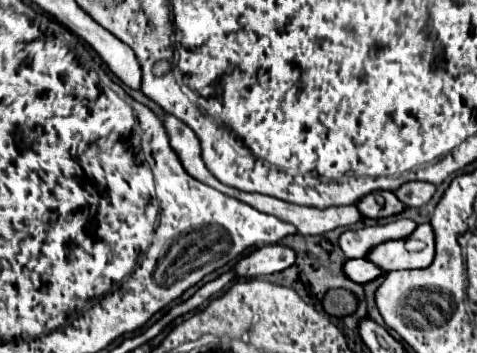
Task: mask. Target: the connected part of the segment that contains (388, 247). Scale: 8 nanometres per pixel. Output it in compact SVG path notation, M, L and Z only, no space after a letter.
M418 225L412 237L402 241L386 241L368 253L368 259L384 271L424 269L434 259L432 225Z

